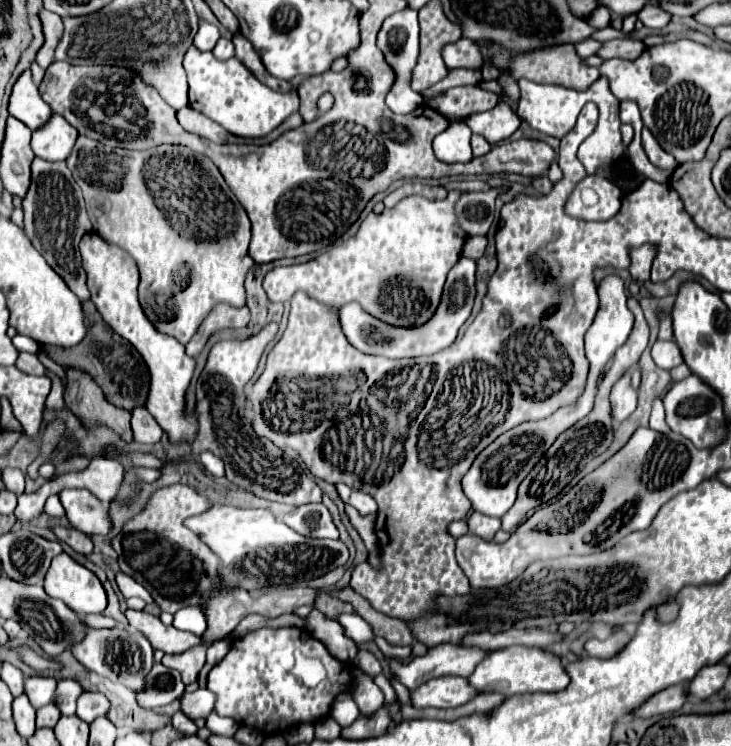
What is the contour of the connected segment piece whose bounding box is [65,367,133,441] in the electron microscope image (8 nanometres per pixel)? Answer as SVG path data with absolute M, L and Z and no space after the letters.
M65 369L67 385L65 385L65 405L85 421L85 425L105 423L111 429L115 429L125 441L131 441L131 425L129 417L131 413L111 405L99 385L89 377L89 373L81 369Z

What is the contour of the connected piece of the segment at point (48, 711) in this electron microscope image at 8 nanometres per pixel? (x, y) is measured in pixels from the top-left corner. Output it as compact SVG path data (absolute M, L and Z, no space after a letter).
M49 703L49 705L43 705L41 709L37 709L37 727L53 727L53 723L57 723L57 717L59 717L59 709L55 703Z

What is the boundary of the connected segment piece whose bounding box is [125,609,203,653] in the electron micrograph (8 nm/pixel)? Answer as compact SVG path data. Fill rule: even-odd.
M127 609L125 615L127 615L127 621L149 639L153 649L161 649L163 653L183 653L203 643L201 637L187 631L179 631L175 627L167 627L161 623L159 617L149 615L145 611Z

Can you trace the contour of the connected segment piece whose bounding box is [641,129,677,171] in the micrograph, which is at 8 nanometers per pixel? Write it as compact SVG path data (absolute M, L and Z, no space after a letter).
M643 129L641 139L643 139L643 149L645 149L649 161L651 161L655 167L659 167L659 169L671 169L671 171L677 167L677 161L675 161L665 149L661 149L661 145L659 145L657 139L649 133L649 129Z

